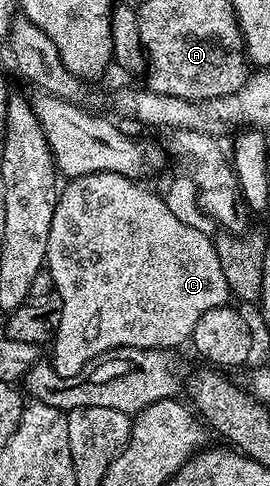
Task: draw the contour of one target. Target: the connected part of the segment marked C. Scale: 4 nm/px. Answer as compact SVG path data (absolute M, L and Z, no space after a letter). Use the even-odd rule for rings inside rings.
M109 172L90 173L81 177L73 177L65 185L68 186L65 189L63 186L59 190L56 199L54 219L50 223L50 239L46 243L46 268L53 276L52 288L55 296L59 297L62 303L56 336L50 342L50 348L52 348L50 363L60 377L78 375L78 371L82 371L85 363L93 361L98 355L118 347L175 350L176 345L182 344L183 341L185 343L191 342L194 327L198 323L198 319L202 319L202 315L206 315L206 311L229 304L230 294L226 283L226 275L222 275L222 263L218 263L213 238L207 233L195 230L187 223L182 223L170 211L159 192L157 194L151 193L150 190L143 189L140 186L143 184L139 180L123 177L121 173Z

